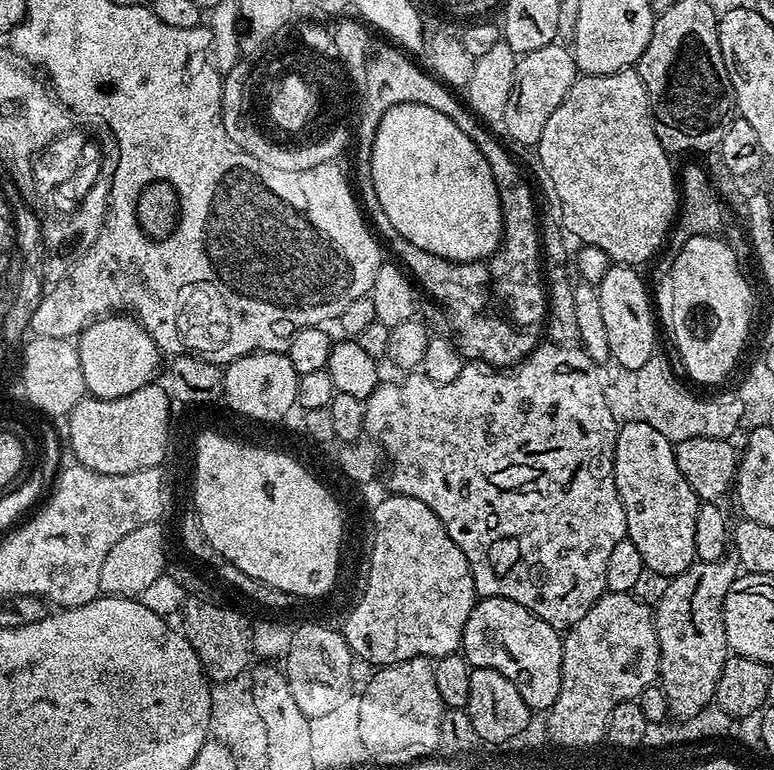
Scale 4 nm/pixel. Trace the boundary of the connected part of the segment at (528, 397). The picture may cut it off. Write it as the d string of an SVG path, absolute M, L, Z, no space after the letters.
M540 342L536 345L527 359L521 361L516 367L511 368L492 368L488 364L479 362L465 363L462 374L458 374L458 378L454 378L454 382L446 382L439 384L438 382L430 382L430 378L426 378L423 374L408 374L405 380L388 380L376 385L376 388L368 399L364 401L364 432L367 433L372 440L380 445L383 455L387 457L386 472L388 468L388 489L389 493L398 496L409 496L410 498L418 498L422 502L426 502L426 506L430 506L434 510L437 518L444 523L446 534L450 534L450 538L454 538L454 546L458 546L458 550L462 550L462 554L466 554L466 562L472 571L474 578L474 586L476 587L477 597L497 596L498 598L506 598L510 602L518 602L518 606L522 606L526 610L530 610L538 618L542 618L542 622L546 622L552 628L557 630L567 630L578 622L578 618L583 618L586 610L590 610L590 606L594 606L594 602L598 602L598 598L608 591L606 586L606 561L610 559L610 553L613 552L614 546L618 546L618 542L625 540L628 534L626 526L626 510L622 506L622 498L618 494L618 486L616 485L616 475L614 474L614 466L616 465L616 433L618 431L618 419L612 413L612 408L608 405L608 396L604 393L604 380L600 377L601 365L596 363L583 347L573 346L572 344L554 344L551 342Z

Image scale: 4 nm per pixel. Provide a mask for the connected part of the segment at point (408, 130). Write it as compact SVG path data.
M396 104L384 111L376 125L370 153L376 204L382 206L394 230L432 258L455 263L487 261L504 237L503 207L486 158L475 143L446 114L425 104Z

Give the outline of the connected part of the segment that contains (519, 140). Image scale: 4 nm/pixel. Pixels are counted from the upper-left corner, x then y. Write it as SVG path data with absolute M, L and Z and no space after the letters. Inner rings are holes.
M553 42L542 46L542 50L523 53L516 61L514 86L510 86L510 102L506 102L506 118L502 125L503 131L508 131L509 138L516 144L539 145L550 114L562 106L566 94L570 94L576 84L578 69L575 55L563 47L563 43Z

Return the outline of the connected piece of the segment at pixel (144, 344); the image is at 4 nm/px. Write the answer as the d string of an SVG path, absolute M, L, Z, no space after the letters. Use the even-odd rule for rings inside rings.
M109 314L91 321L80 333L76 348L87 391L102 400L122 398L139 387L153 383L155 376L152 375L162 359L160 348L151 334L140 325L139 320L124 314Z

